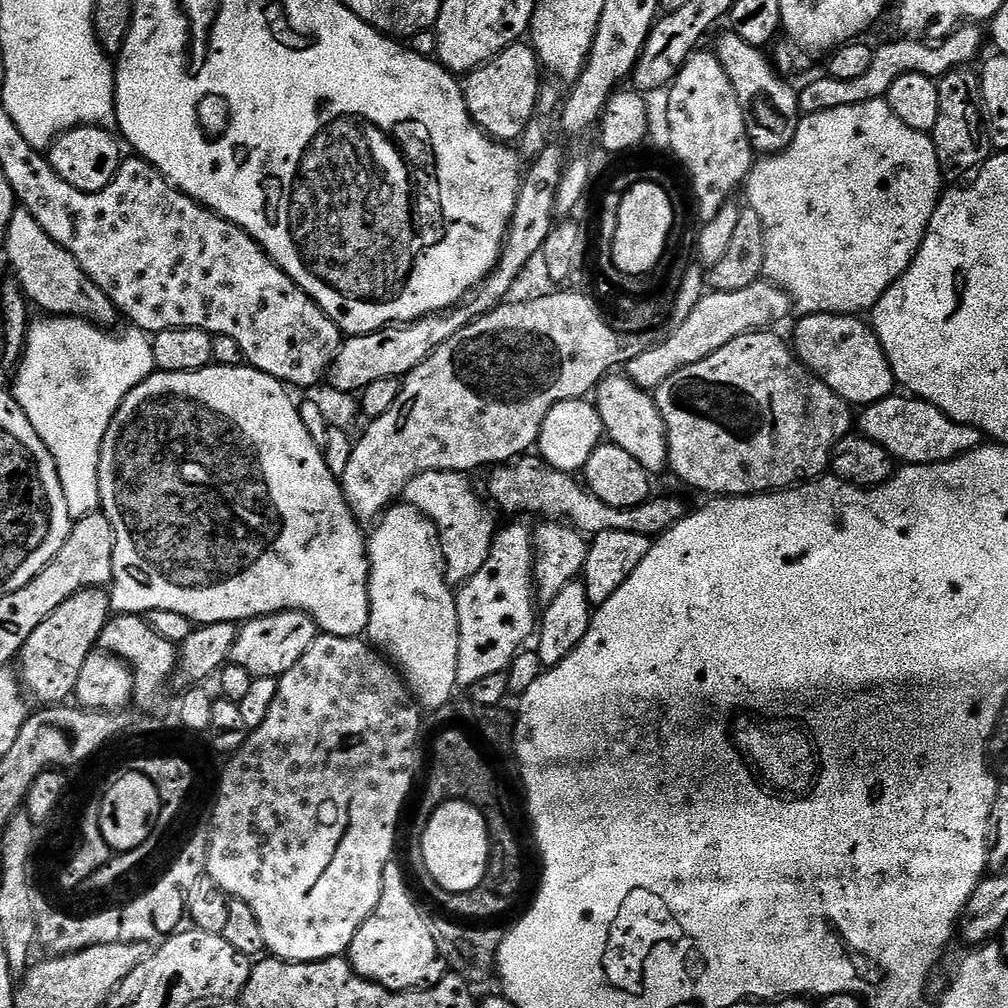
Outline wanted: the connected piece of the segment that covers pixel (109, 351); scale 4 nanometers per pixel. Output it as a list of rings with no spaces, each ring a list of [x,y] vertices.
[[[70,316],[40,319],[44,320],[37,319],[28,329],[24,354],[14,372],[16,385],[11,385],[10,391],[26,418],[30,418],[30,426],[34,426],[38,438],[42,438],[46,450],[50,450],[54,458],[58,478],[62,482],[62,494],[66,494],[66,510],[70,510],[70,518],[75,522],[100,508],[100,451],[118,406],[122,406],[130,390],[134,390],[146,377],[157,371],[152,336],[135,326],[125,327],[121,336],[112,336],[116,334]]]

